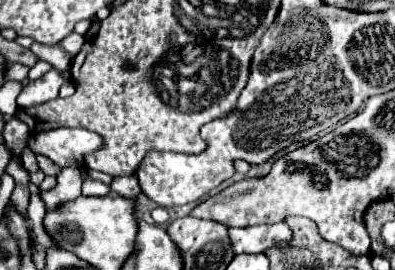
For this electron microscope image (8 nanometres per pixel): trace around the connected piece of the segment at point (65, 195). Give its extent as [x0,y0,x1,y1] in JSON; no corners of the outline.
[40,167,82,209]

